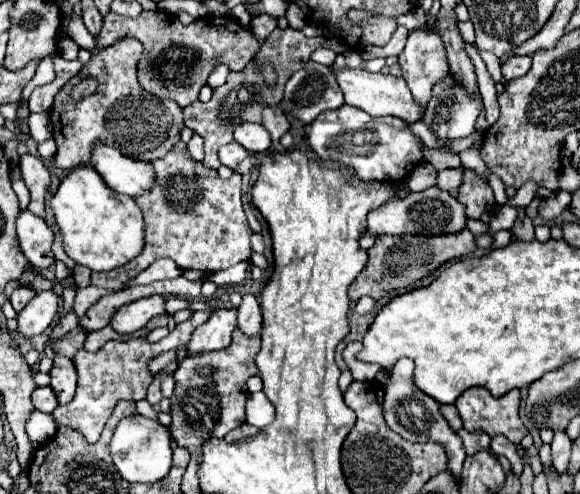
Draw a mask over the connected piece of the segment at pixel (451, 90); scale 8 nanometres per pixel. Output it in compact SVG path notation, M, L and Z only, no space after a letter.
M447 73L447 77L435 85L423 121L441 139L461 139L475 131L481 107L481 95L475 93L473 99L471 93L463 93L451 73Z

